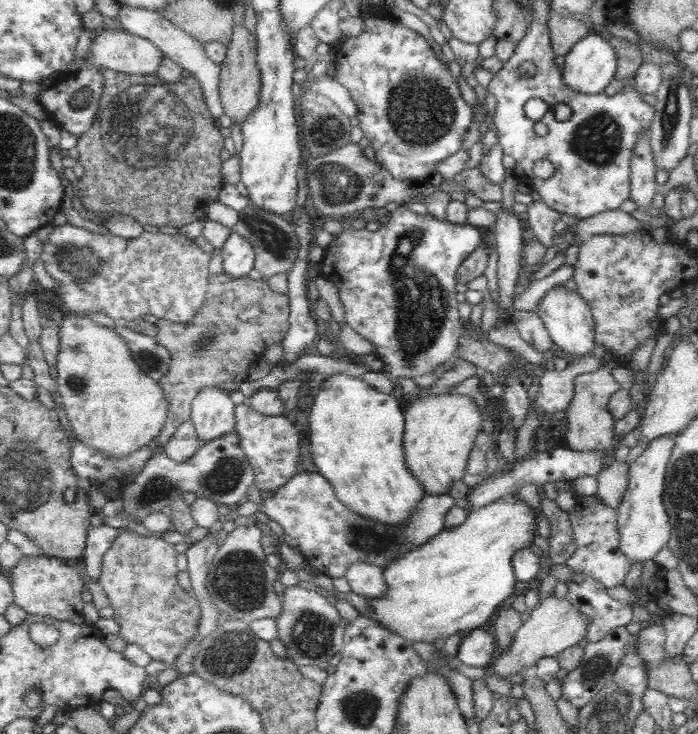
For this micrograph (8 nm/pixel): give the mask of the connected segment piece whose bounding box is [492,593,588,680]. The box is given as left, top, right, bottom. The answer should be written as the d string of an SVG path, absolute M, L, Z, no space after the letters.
M552 593L546 594L529 610L527 621L516 628L509 648L502 650L498 659L493 662L494 674L508 680L510 674L523 673L531 668L538 658L555 658L565 648L577 645L585 636L587 625L588 618L564 598L557 598Z

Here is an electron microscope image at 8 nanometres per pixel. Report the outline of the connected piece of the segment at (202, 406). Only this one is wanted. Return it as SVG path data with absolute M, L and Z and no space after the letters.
M216 387L201 390L192 405L192 418L199 439L215 441L236 430L235 402L229 392Z

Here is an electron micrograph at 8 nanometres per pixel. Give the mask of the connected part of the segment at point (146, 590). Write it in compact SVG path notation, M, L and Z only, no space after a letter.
M124 527L114 540L113 546L104 554L99 584L103 588L110 606L114 610L113 620L120 626L119 634L128 644L137 644L153 660L161 661L172 667L183 653L185 647L198 635L202 617L199 599L185 591L179 584L177 550L174 544L165 542L161 537L147 537Z

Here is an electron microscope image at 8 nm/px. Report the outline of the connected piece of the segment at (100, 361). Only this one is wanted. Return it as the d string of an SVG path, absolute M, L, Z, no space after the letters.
M71 313L60 323L60 353L57 380L62 404L72 431L81 442L97 448L110 459L128 457L137 450L155 446L168 419L168 400L159 382L149 378L133 358L127 341L111 327L94 322L87 315Z

